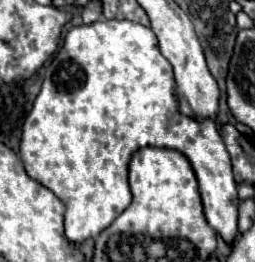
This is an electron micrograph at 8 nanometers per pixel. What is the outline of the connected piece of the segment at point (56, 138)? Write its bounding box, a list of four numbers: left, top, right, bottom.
[20,19,238,243]

